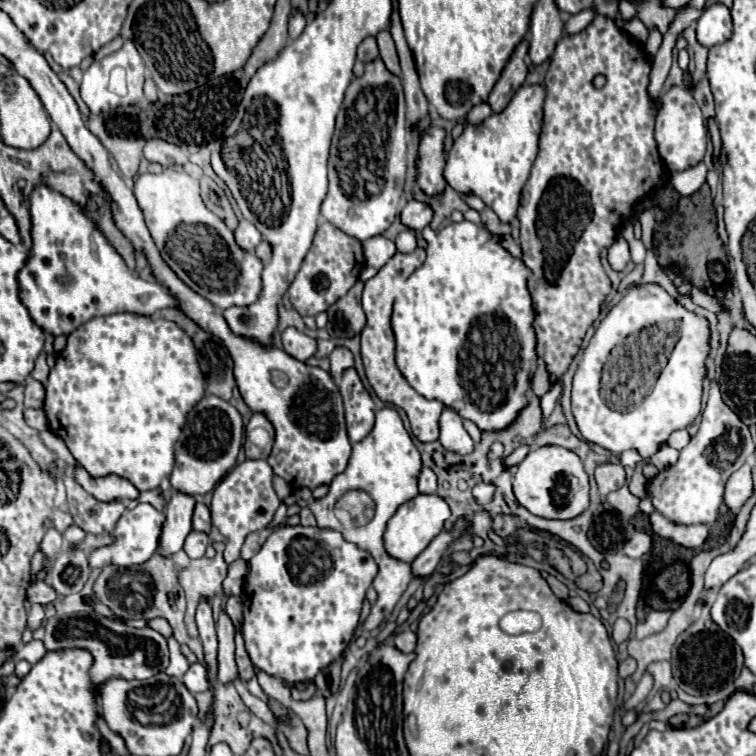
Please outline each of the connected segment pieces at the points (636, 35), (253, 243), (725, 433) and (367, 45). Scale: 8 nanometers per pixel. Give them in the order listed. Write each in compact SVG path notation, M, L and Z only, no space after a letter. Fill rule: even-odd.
M632 18L632 20L628 20L628 22L618 20L618 24L624 24L624 26L620 26L620 28L622 28L632 40L636 40L636 42L640 42L640 44L646 42L646 38L648 38L648 28L646 28L638 18Z
M240 220L240 224L238 224L238 228L234 230L234 236L236 236L236 242L244 248L244 250L250 250L250 252L254 252L254 248L260 244L260 240L262 240L262 234L258 232L258 228L252 224L252 222L248 222L248 220Z
M712 388L702 412L698 434L680 452L674 466L664 468L648 484L652 504L660 514L680 524L714 524L720 514L720 506L724 504L724 484L728 482L728 476L746 462L744 452L748 452L748 446L748 426L724 404L720 390Z
M368 36L360 46L358 46L358 60L362 60L364 64L366 62L372 62L372 60L378 60L380 52L378 52L378 44L376 44L376 38L374 36Z

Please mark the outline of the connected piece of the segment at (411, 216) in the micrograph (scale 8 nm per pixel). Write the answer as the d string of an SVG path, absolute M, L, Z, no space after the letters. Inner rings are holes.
M410 200L408 206L404 206L404 210L402 210L402 214L400 214L400 220L402 220L402 224L408 226L410 230L420 232L426 224L430 224L430 220L432 220L432 210L430 210L424 202Z

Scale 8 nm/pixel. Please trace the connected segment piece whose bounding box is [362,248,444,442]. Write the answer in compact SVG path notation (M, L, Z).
M416 248L410 254L396 252L378 270L378 274L364 284L362 306L366 312L366 328L362 330L362 362L366 368L368 382L374 388L376 396L384 402L404 408L404 412L408 414L410 426L412 426L412 434L420 442L432 442L432 440L438 440L438 436L440 436L438 420L440 420L444 404L440 404L438 400L426 400L404 380L402 372L396 368L396 338L392 336L392 304L396 300L396 290L400 284L404 284L408 280L408 276L414 270L418 270L424 264L424 258L426 258L426 252L422 248Z

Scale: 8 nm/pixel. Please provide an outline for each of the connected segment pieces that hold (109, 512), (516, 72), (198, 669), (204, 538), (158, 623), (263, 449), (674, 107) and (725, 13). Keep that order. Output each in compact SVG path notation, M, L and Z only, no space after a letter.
M62 472L60 480L66 488L70 514L76 526L80 526L86 534L104 534L116 528L116 520L120 520L126 510L122 502L94 500L70 472Z
M522 40L516 46L516 50L514 50L512 58L508 60L508 64L504 66L502 76L496 82L496 86L494 86L494 90L488 98L488 104L492 106L494 112L504 110L506 104L510 102L510 98L514 96L514 92L524 84L526 74L528 74L528 68L526 68L526 62L524 62L526 54L528 54L528 40Z
M192 664L190 670L184 674L184 684L190 692L206 692L210 688L208 684L208 670L202 664Z
M192 530L192 532L188 534L186 542L184 542L184 552L188 554L188 558L202 558L204 552L206 552L206 548L208 548L208 544L210 544L208 534L204 534L204 532L194 532L194 530Z
M163 618L149 620L148 626L161 633L166 639L172 636L172 628Z
M256 412L246 426L246 442L244 442L246 458L266 460L272 452L272 444L274 444L272 422L262 412Z
M672 86L666 92L662 92L662 96L660 96L660 110L656 114L654 136L656 136L660 158L672 172L696 166L704 158L706 142L708 142L706 120L702 116L700 106L694 100L694 96L686 88Z
M720 2L704 8L702 16L696 22L696 36L698 36L698 42L706 48L724 44L724 40L728 40L728 36L732 36L730 10Z

